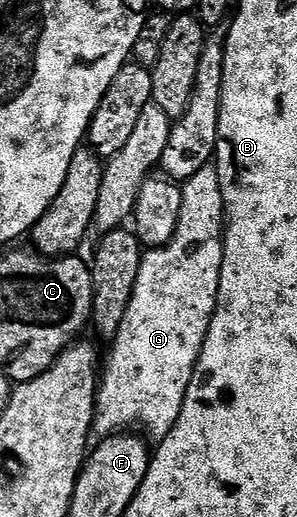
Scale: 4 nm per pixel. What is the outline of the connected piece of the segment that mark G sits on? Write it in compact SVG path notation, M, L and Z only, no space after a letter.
M212 165L198 169L198 173L194 173L194 177L187 179L182 186L182 217L178 217L178 229L164 247L153 247L143 252L130 305L126 305L122 325L116 338L111 340L112 356L105 367L103 364L96 392L94 431L97 436L114 435L121 429L139 429L149 440L165 439L178 421L192 371L202 353L220 292L226 226L224 198L220 178Z

